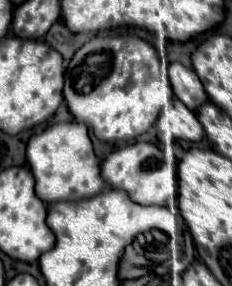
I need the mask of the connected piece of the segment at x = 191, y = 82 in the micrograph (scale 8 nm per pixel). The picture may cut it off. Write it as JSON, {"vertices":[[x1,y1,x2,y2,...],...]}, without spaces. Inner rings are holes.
{"vertices":[[171,63,169,81,171,81,175,97,181,103,185,103,191,111,197,111,207,101,207,93,203,91,203,85,193,69,183,67,181,63]]}

